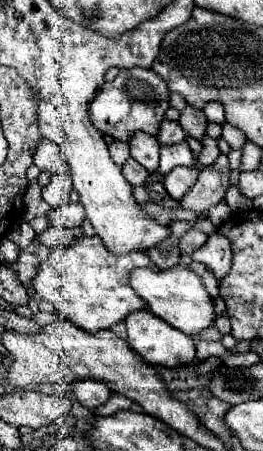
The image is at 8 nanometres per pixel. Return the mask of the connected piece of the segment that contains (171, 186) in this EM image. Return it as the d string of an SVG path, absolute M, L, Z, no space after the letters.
M177 166L177 168L173 168L173 170L165 176L163 184L165 184L165 188L167 188L167 192L169 192L169 196L171 196L173 200L181 200L181 196L183 196L189 188L193 188L193 184L197 182L197 176L199 176L199 168Z

